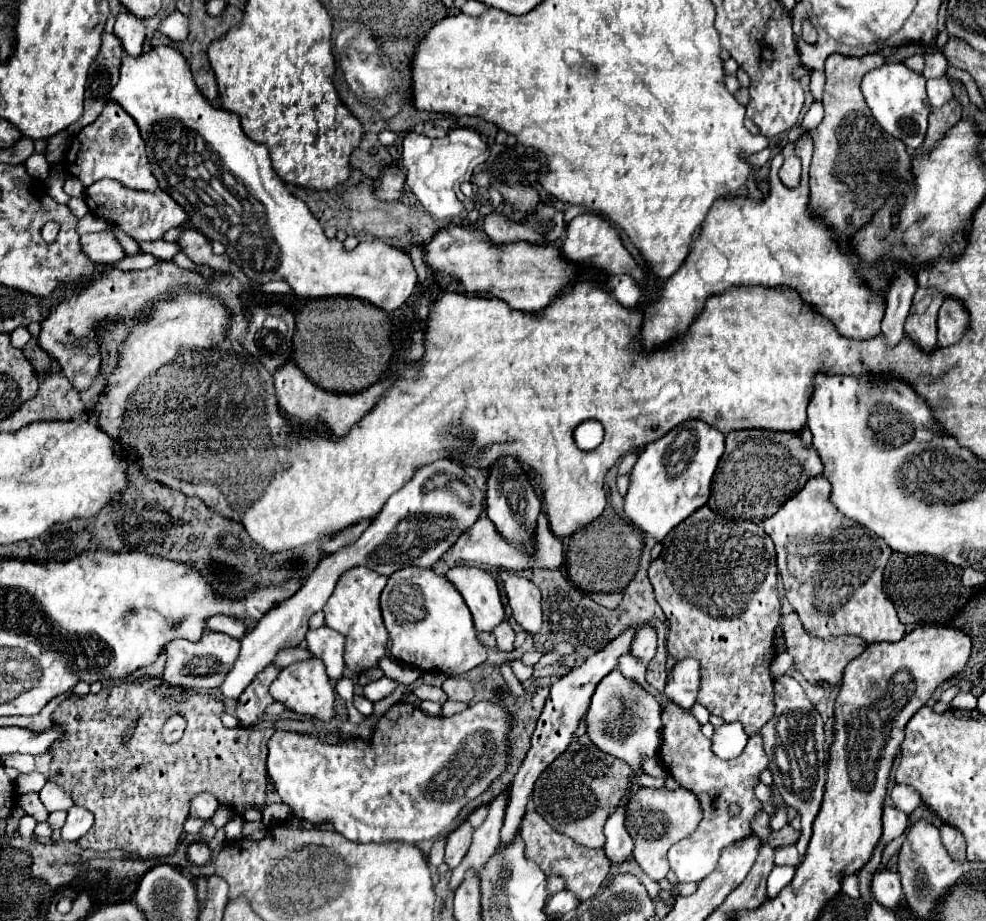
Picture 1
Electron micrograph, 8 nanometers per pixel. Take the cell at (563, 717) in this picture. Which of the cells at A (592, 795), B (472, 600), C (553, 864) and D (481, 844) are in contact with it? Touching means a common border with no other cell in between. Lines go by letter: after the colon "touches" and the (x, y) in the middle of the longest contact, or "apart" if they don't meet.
A: touches (548, 765)
B: apart
C: touches (521, 822)
D: touches (501, 820)

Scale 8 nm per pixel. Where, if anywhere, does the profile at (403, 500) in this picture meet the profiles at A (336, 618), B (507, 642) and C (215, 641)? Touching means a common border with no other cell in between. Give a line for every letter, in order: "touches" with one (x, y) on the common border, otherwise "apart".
A: touches (348, 570)
B: apart
C: touches (232, 665)

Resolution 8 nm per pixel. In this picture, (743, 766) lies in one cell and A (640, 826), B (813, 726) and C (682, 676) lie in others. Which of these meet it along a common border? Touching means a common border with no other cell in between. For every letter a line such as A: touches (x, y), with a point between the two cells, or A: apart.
A: touches (696, 827)
B: touches (764, 749)
C: touches (678, 704)

